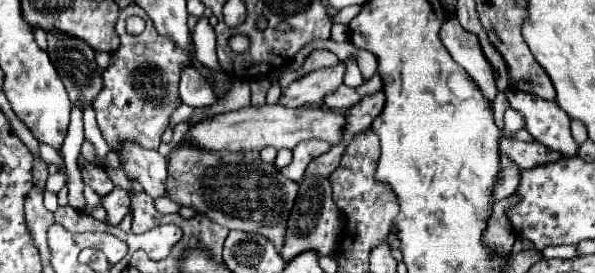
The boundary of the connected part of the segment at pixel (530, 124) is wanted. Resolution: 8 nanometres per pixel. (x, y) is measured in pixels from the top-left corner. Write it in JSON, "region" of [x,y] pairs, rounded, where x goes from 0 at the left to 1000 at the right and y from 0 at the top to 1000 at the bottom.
{"region":[[[850,326],[850,355],[857,392],[881,421],[884,473],[901,516],[924,538],[928,553],[945,560],[948,575],[971,568],[971,524],[958,487],[958,429],[948,421],[948,407],[941,407],[931,370],[861,326]]]}

